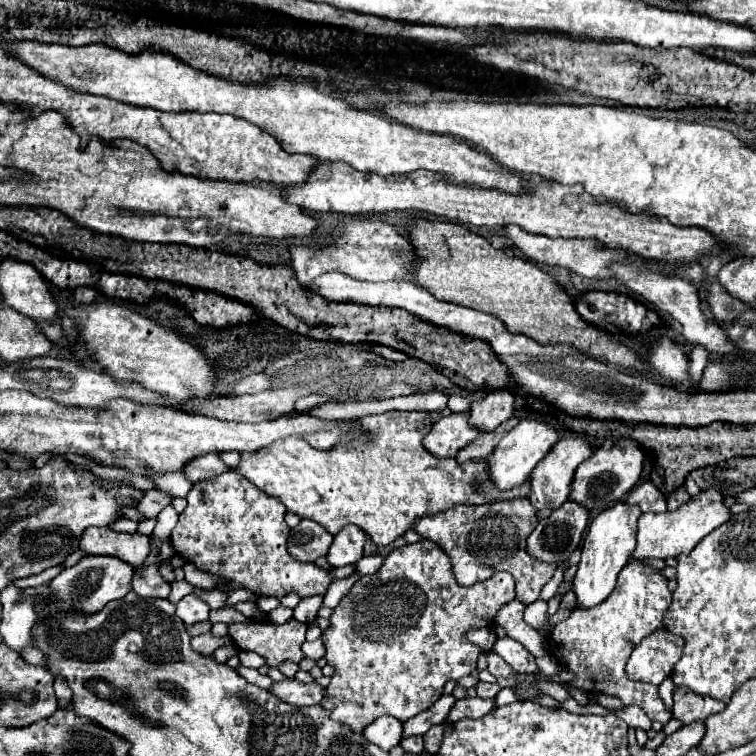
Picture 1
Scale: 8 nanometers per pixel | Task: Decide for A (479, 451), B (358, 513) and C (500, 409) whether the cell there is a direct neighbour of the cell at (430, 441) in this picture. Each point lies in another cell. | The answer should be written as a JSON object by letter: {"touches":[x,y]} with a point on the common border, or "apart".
{"A":{"touches":[467,444]},"B":{"touches":[429,451]},"C":{"touches":[471,425]}}

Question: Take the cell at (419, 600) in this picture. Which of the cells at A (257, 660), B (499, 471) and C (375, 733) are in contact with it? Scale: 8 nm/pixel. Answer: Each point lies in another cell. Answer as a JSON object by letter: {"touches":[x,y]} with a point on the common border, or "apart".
{"A":"apart","B":"apart","C":{"touches":[380,716]}}

